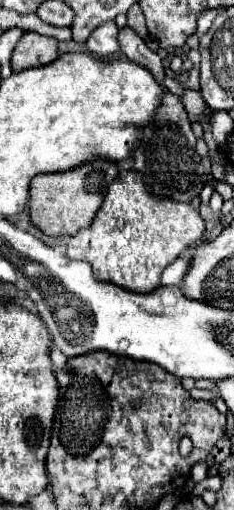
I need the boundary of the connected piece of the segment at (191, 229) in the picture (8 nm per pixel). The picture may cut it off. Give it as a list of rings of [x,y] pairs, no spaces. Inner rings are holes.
[[[130,169],[130,171],[120,171],[118,179],[108,187],[104,203],[102,203],[100,211],[96,213],[96,219],[92,221],[92,225],[88,229],[80,229],[74,237],[70,237],[66,255],[70,259],[88,261],[94,269],[94,277],[100,281],[116,283],[118,287],[128,289],[128,291],[150,293],[152,289],[158,287],[164,267],[168,267],[184,251],[198,245],[202,235],[204,235],[204,221],[192,203],[178,203],[172,199],[154,197],[146,189],[142,175],[136,173],[134,169]]]

